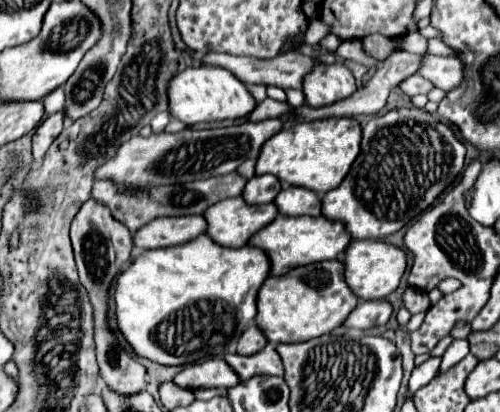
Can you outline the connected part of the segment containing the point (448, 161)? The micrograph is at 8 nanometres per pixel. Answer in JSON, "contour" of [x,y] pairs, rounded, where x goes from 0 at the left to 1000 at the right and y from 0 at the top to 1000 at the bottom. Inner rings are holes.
{"contour":[[[790,262],[726,306],[722,369],[690,437],[646,476],[646,524],[694,549],[710,583],[774,578],[814,549],[926,413],[930,350],[846,262]]]}

